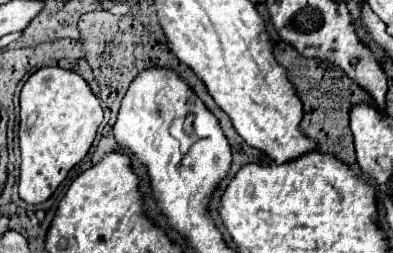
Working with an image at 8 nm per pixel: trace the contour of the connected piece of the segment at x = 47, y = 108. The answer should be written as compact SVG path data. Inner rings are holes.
M40 67L34 71L20 93L18 195L30 205L46 201L68 171L88 153L100 123L102 107L78 73L62 67Z

